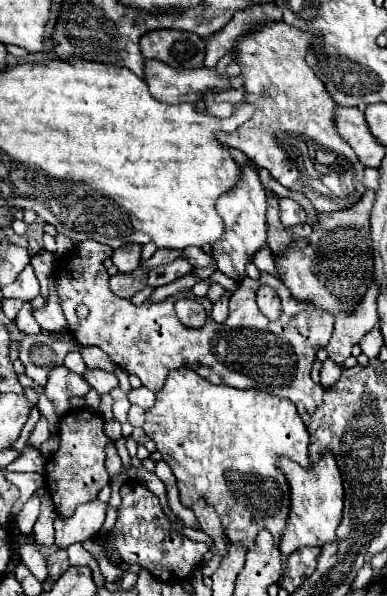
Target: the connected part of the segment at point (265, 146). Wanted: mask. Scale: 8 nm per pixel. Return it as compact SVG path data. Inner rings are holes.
M270 22L238 36L232 52L234 52L234 60L244 66L244 70L240 72L244 102L254 104L256 110L246 124L242 124L230 134L220 132L216 138L226 146L242 150L248 158L256 162L256 166L266 168L272 174L272 178L282 186L304 192L312 200L318 212L336 212L356 204L362 198L366 190L362 184L364 166L360 164L356 152L338 136L334 126L336 102L332 100L324 84L314 76L312 68L304 60L308 46L312 42L314 42L314 36L310 32L288 26L286 22ZM306 150L312 152L312 158L310 156L302 158L302 152Z

